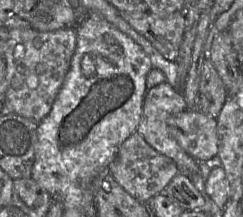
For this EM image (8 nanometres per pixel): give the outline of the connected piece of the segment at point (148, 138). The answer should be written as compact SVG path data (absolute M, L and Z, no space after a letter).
M167 81L160 83L147 90L144 102L142 117L137 129L137 133L142 135L145 141L159 153L172 159L179 172L190 177L199 171L199 163L195 158L186 153L180 145L173 139L167 127L167 119L176 114L187 110L185 97L174 89Z

